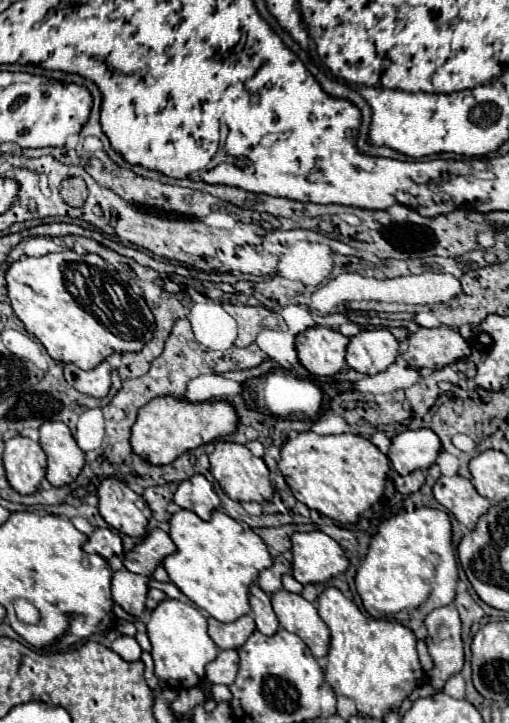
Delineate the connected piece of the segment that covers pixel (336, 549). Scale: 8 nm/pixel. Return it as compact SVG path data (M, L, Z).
M294 533L292 535L292 577L306 583L324 583L346 571L348 559L344 549L326 533Z

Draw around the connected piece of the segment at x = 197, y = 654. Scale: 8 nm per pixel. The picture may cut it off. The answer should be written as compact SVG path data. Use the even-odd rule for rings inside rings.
M164 599L150 613L150 619L146 621L146 633L152 643L154 675L162 685L170 689L182 687L182 691L202 685L204 667L218 655L218 647L206 631L206 619L194 605L176 599Z

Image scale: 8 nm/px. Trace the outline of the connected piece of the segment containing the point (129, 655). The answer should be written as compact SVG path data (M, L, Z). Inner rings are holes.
M118 637L116 641L112 641L110 647L126 661L136 661L136 659L140 659L140 653L142 653L142 649L134 637Z

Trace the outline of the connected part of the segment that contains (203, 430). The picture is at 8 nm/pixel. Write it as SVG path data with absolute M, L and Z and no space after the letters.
M156 397L146 403L138 411L138 419L132 427L132 449L136 455L144 457L154 465L168 465L178 455L200 447L202 443L210 443L218 437L234 433L238 427L238 413L230 401L214 401L214 403L186 403L182 397Z

